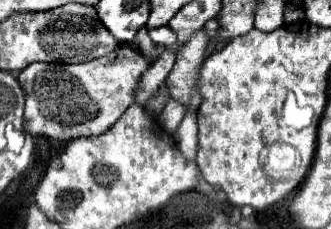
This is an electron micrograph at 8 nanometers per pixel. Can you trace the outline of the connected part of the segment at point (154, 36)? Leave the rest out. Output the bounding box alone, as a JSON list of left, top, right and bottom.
[150,27,176,47]

